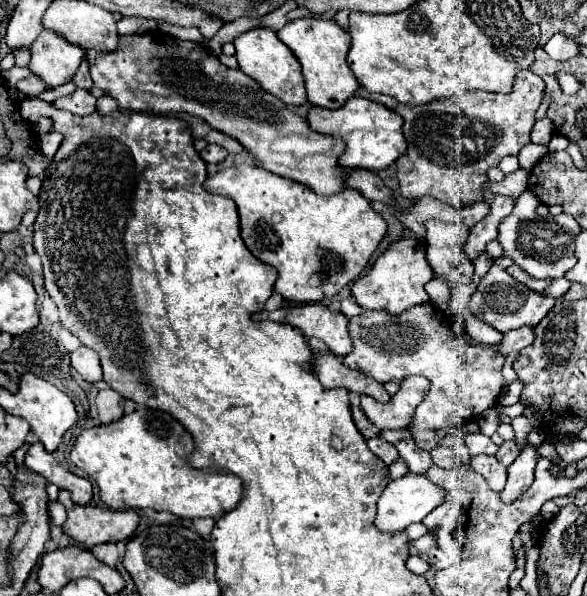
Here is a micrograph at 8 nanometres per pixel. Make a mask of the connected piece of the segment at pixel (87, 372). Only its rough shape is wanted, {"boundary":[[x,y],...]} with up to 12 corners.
{"boundary":[[86,346],[70,354],[70,364],[86,382],[102,380],[98,354]]}

